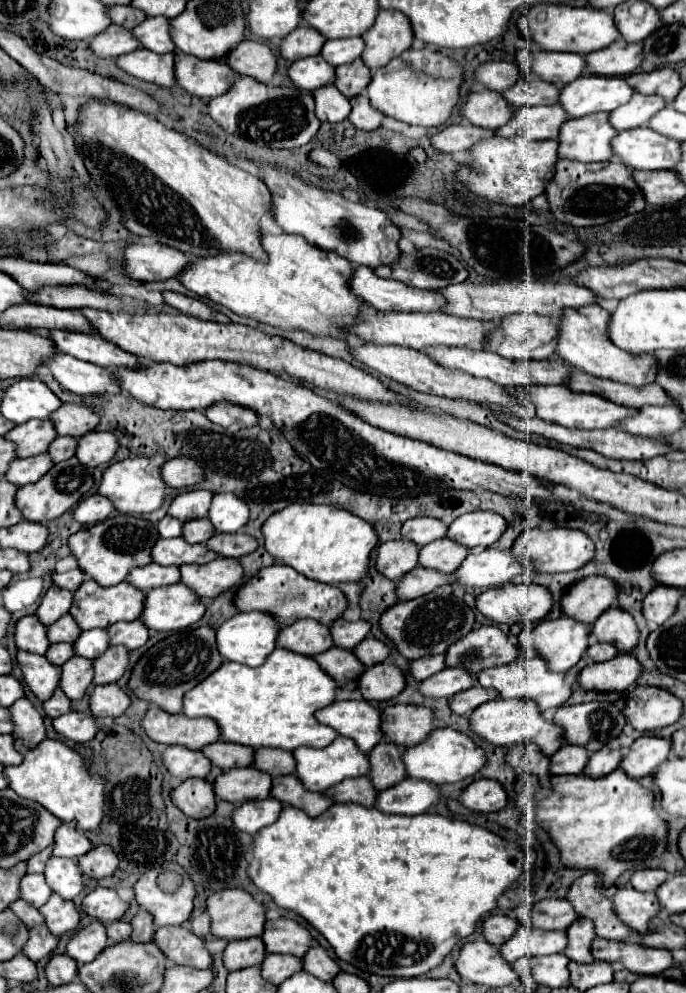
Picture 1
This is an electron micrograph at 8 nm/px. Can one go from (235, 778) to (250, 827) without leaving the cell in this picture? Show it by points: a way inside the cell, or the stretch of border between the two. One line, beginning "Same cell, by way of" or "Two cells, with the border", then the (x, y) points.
Two cells, with the border (235, 806), (241, 805), (246, 801), (256, 799), (264, 800), (270, 798), (271, 796)

